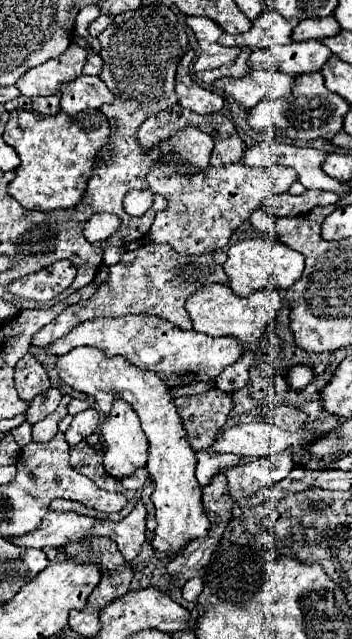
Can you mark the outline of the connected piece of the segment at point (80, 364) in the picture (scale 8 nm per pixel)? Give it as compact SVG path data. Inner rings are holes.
M88 347L72 349L64 357L56 359L56 369L60 379L68 383L72 389L94 395L98 409L104 415L112 411L114 397L120 397L138 415L150 445L150 459L146 469L154 483L152 503L156 507L156 521L158 521L158 527L154 531L154 539L150 541L150 545L154 547L156 557L174 559L192 539L206 537L210 529L208 527L210 521L202 509L202 487L194 477L196 455L186 439L182 419L172 403L170 389L164 385L164 381L158 379L156 373L152 371L142 371L142 369L136 369L134 365L128 365L124 357L106 359L104 353Z

